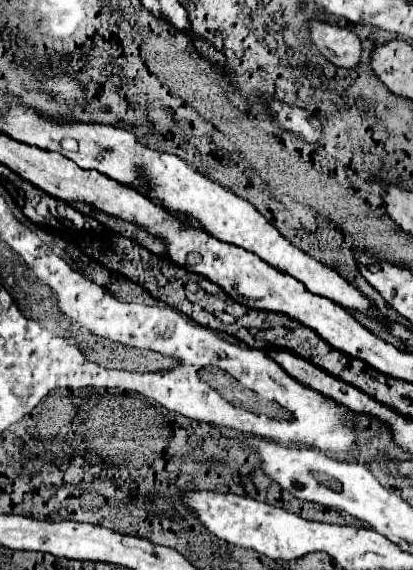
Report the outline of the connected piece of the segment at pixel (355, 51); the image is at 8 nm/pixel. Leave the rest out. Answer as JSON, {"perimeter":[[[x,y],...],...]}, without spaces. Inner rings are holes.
{"perimeter":[[[310,20],[310,40],[332,64],[342,68],[354,68],[360,60],[360,40],[346,28],[332,26],[328,22]]]}

